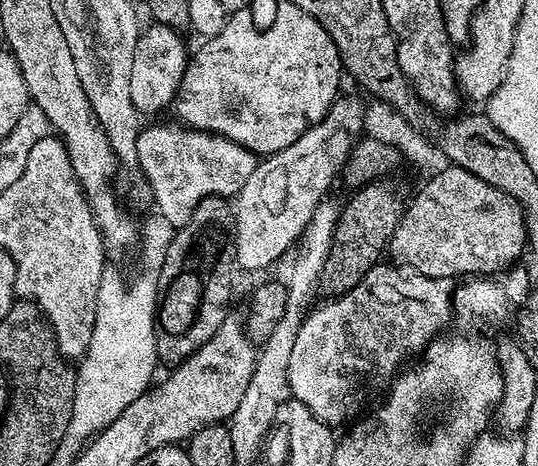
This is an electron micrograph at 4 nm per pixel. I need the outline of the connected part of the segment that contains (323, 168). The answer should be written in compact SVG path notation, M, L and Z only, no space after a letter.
M337 97L331 111L317 125L293 140L289 148L268 154L260 161L253 176L245 180L245 188L233 199L233 254L235 250L237 266L239 261L243 270L263 270L298 243L314 210L324 201L323 193L346 163L353 139L364 129L364 107L355 98Z

